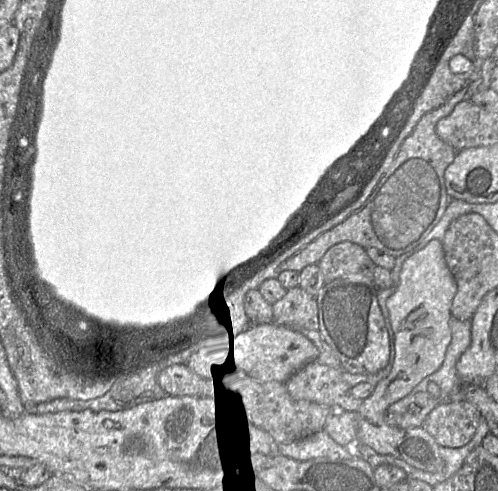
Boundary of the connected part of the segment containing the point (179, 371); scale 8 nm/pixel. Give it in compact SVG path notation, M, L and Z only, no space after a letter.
M186 364L168 366L158 375L160 387L169 396L201 396L203 380Z

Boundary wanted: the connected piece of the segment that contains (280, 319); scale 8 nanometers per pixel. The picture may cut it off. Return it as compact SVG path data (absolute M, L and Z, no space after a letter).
M299 286L287 290L284 297L272 305L274 321L293 329L318 330L318 307L315 297Z

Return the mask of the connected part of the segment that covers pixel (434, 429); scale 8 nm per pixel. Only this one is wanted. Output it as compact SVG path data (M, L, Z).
M448 400L437 405L426 417L422 428L443 447L459 448L473 437L481 413L466 400Z

